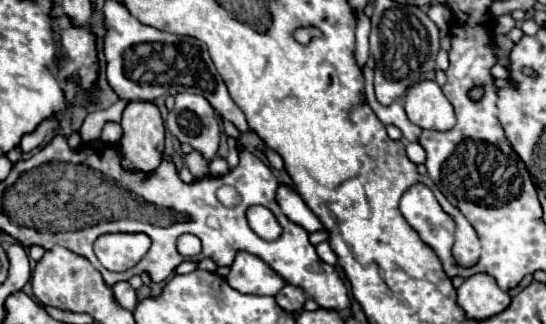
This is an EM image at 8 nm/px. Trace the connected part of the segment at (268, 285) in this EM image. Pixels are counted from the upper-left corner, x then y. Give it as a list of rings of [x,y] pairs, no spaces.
[[[237,252],[231,272],[225,280],[241,294],[259,296],[275,296],[287,284],[267,262],[249,252]]]

